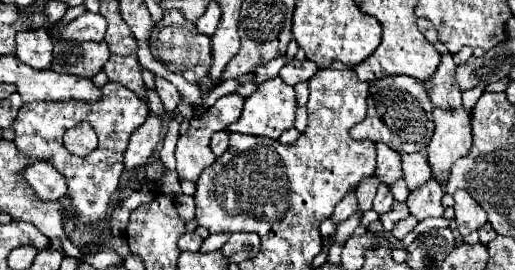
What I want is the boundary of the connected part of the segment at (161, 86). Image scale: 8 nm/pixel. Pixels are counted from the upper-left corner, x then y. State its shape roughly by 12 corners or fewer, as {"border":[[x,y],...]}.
{"border":[[155,76],[155,92],[167,112],[177,108],[181,94],[171,82]]}

